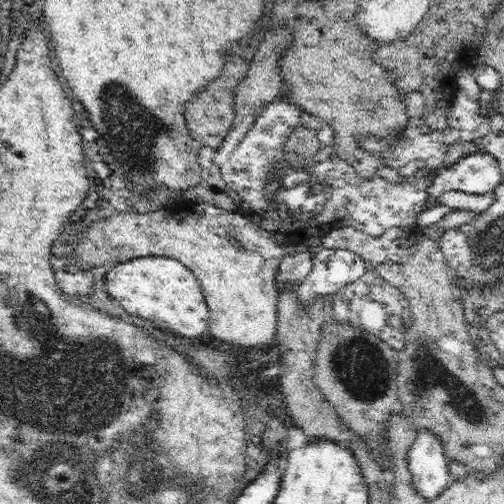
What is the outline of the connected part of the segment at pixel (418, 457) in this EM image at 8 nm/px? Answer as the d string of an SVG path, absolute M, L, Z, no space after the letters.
M424 428L418 431L418 436L407 454L408 468L412 475L411 485L428 502L433 501L450 484L449 460L445 456L444 444L436 437L436 434Z

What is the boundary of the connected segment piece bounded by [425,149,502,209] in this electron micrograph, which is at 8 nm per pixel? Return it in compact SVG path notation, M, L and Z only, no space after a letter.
M477 149L433 174L425 208L433 208L436 198L443 192L461 190L468 194L484 194L493 191L501 180L502 173L496 157Z

